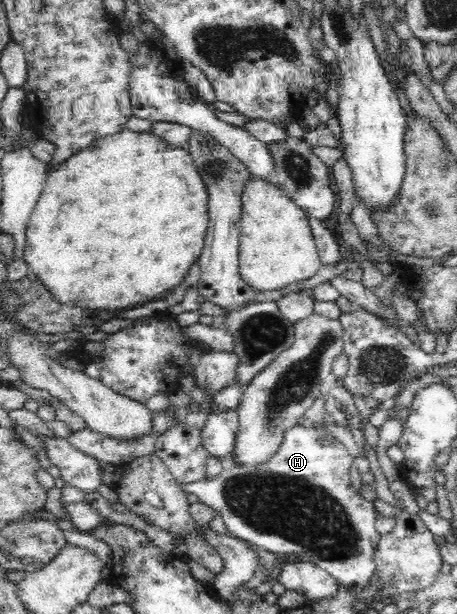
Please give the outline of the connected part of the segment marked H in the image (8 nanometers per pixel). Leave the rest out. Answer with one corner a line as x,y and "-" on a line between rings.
296,425
284,434
284,440
276,454
265,464
225,465
216,480
208,482
179,483
188,493
196,494
199,500
222,514
227,530
235,538
258,544
261,549
274,554
308,554
310,563
329,572
339,583
361,595
373,572
373,559
381,535
377,532
378,511
374,501
361,497
352,487
350,466
354,457
336,436
322,426
313,428

